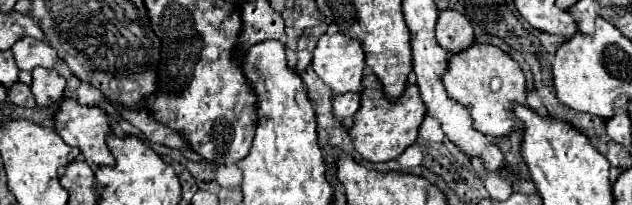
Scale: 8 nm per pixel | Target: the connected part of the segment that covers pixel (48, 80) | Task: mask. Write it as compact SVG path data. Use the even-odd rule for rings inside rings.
M36 70L32 72L32 94L38 108L48 108L62 98L66 80L56 70Z

